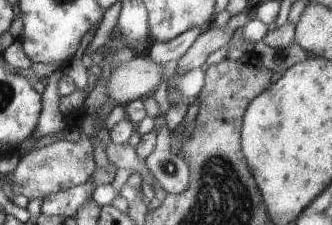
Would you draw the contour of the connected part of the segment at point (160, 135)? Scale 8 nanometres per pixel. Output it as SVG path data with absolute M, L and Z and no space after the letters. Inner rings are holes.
M162 114L154 118L155 147L145 158L146 167L167 194L180 193L189 182L189 169L180 154L170 151L170 132Z

